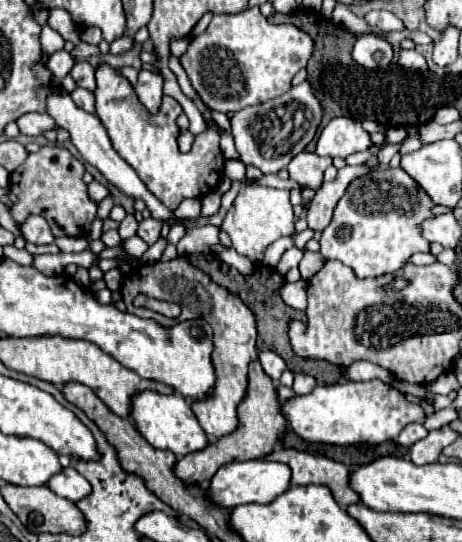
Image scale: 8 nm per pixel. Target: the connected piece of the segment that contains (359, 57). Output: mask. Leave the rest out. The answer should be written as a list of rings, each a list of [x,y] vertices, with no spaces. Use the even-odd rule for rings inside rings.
[[[361,36],[353,46],[355,62],[359,62],[359,66],[367,66],[369,70],[389,66],[391,56],[393,56],[391,46],[375,36]]]

